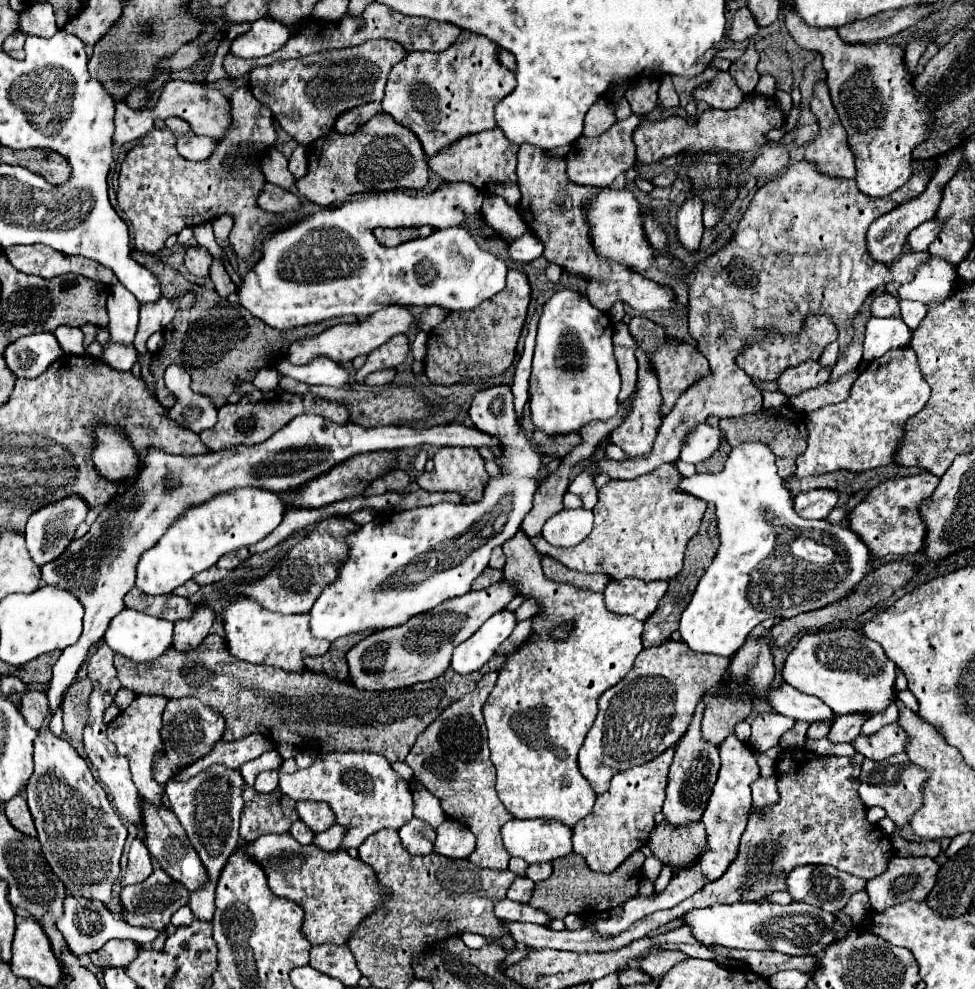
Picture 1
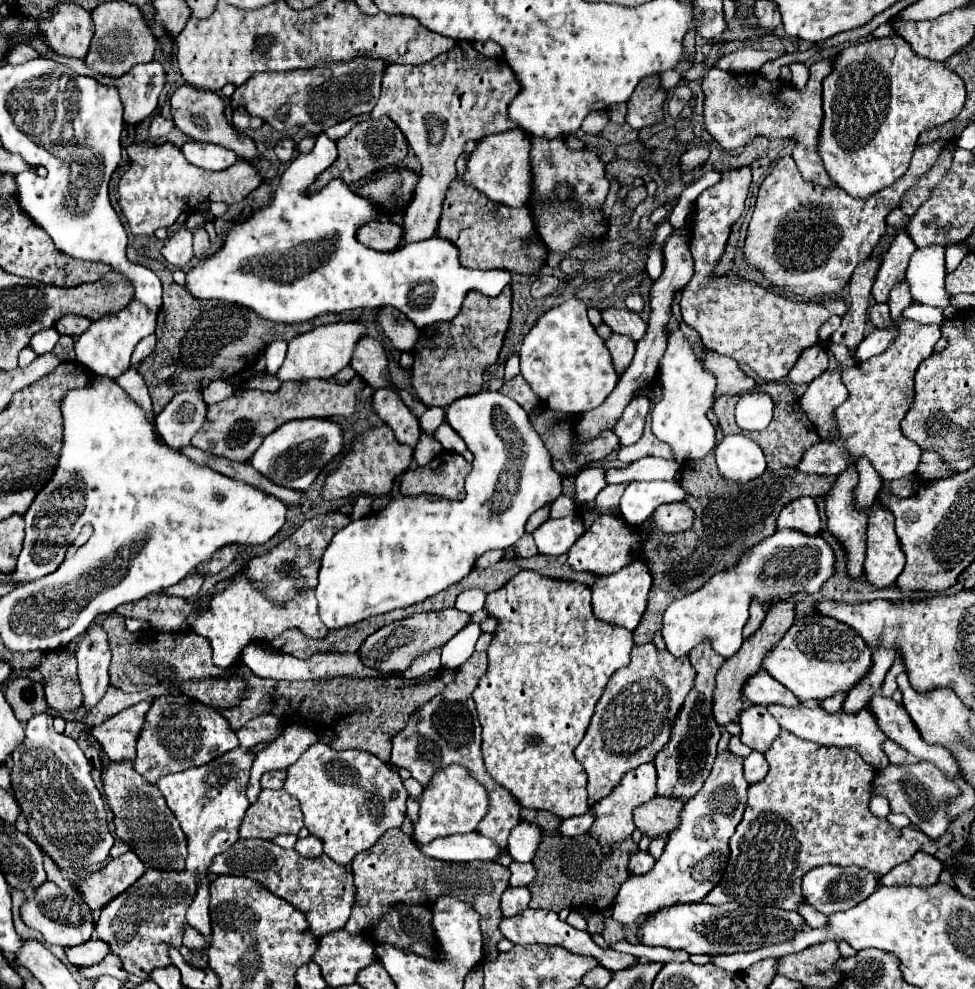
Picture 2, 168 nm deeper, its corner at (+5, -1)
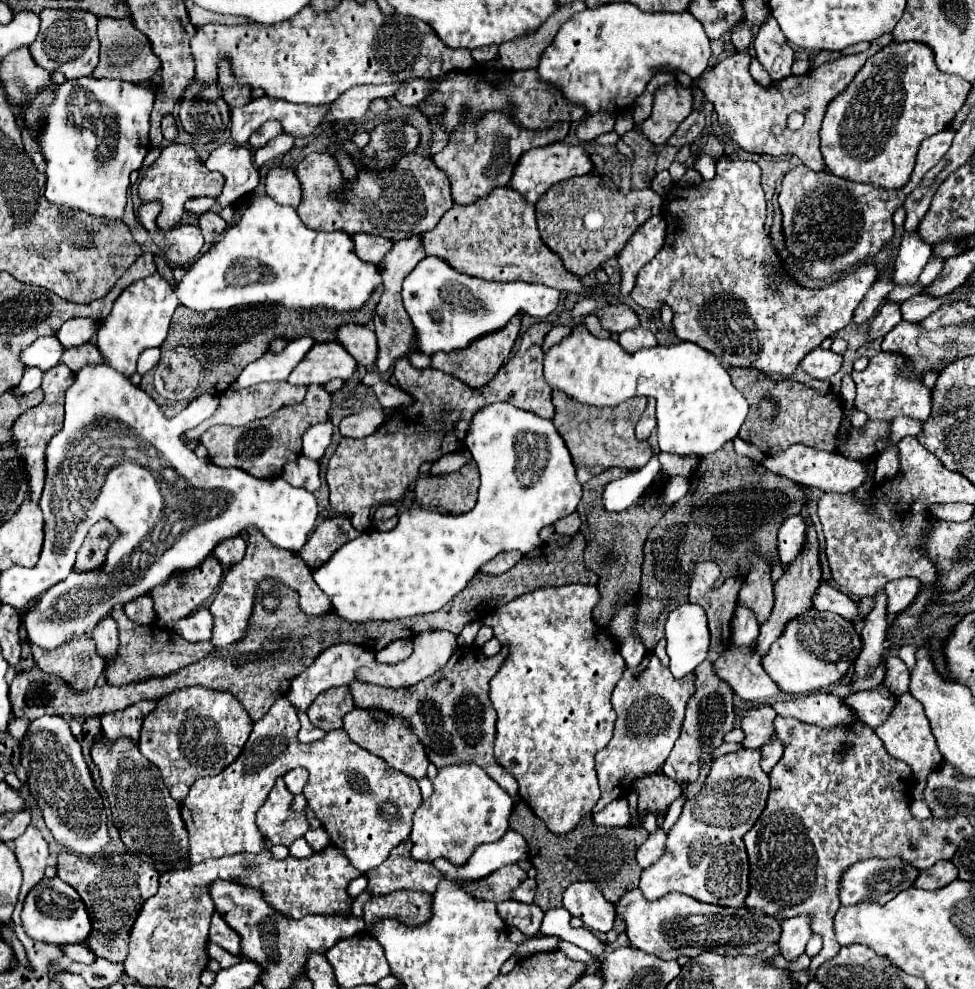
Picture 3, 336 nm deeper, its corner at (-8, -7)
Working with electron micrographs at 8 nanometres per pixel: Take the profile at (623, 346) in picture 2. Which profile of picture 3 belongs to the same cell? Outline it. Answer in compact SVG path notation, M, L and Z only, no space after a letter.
M644 326L622 332L618 342L620 342L620 346L622 346L628 354L634 354L634 352L638 352L638 350L642 350L642 348L652 348L652 346L658 344L656 338L654 338L654 334L652 334L648 328L644 328Z

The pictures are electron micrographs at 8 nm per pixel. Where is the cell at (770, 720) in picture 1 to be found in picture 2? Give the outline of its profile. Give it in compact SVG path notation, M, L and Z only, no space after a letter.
M799 702L799 708L781 708L781 704L771 704L771 706L767 706L767 710L777 718L781 728L793 732L799 738L805 738L805 740L811 740L811 742L817 742L823 746L855 746L859 750L859 754L863 756L863 760L879 770L889 764L887 756L883 752L885 734L881 732L881 728L877 726L877 722L869 710L855 712L855 714L847 714L847 712L839 710L835 714L829 714L819 704L815 704L811 708L811 704L807 704L807 702Z

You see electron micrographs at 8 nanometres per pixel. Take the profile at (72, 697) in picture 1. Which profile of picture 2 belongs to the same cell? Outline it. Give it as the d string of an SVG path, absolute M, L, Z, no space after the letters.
M61 648L59 652L45 652L37 670L43 676L47 702L53 708L71 710L83 704L75 656L67 648Z

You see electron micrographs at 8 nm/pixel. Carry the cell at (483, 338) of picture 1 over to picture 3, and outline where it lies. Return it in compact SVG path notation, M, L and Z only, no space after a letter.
M516 314L504 328L500 328L496 332L490 332L490 334L484 334L482 338L476 338L474 342L470 342L462 350L432 354L432 368L446 372L446 374L458 378L460 382L466 382L466 386L470 386L470 388L480 388L480 386L488 384L494 378L494 374L498 372L498 368L510 356L510 350L514 346L518 330L520 330L520 318L522 318L522 314Z

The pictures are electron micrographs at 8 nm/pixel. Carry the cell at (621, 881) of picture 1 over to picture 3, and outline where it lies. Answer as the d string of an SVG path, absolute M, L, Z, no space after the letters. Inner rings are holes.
M516 804L510 816L510 828L522 834L530 848L530 862L538 868L536 874L536 898L534 902L542 906L544 912L552 908L562 908L564 890L580 880L592 882L608 902L616 904L628 890L638 886L642 868L636 862L636 850L646 842L648 832L644 828L598 828L592 816L584 816L580 824L570 834L554 834L548 826L536 818L528 804ZM636 866L636 868L634 868Z

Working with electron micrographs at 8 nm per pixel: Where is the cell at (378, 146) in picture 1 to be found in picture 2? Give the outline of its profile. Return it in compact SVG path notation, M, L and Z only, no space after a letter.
M369 118L369 120L363 120L361 124L355 124L345 138L337 140L337 148L339 148L339 158L329 170L325 170L317 178L317 188L325 186L333 178L343 178L347 184L353 184L407 156L407 140L391 118L377 118L377 120Z

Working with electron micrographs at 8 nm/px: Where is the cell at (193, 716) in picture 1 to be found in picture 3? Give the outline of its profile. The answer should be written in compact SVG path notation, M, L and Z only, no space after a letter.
M202 686L176 690L158 700L158 706L140 732L140 752L160 770L174 800L182 800L188 788L204 776L214 776L232 764L242 752L252 730L252 720L228 692L214 692Z

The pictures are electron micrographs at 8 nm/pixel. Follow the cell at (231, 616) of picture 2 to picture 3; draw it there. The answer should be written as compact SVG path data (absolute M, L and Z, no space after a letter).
M248 530L248 540L250 540L250 550L246 550L246 556L242 558L242 562L238 562L236 566L232 566L232 570L226 572L224 580L218 586L216 598L210 604L210 612L214 616L212 644L216 650L226 648L226 646L246 638L258 586L260 586L260 582L264 582L268 578L274 578L276 582L282 582L282 584L294 588L300 594L300 610L308 618L326 616L332 608L328 602L328 596L314 582L312 570L304 564L304 560L296 552L288 552L288 550L280 550L278 546L272 546L272 542L268 542L258 530Z

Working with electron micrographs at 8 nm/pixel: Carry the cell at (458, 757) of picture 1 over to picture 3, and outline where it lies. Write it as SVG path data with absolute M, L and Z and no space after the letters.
M458 646L456 654L452 654L452 658L448 660L448 664L444 668L440 668L436 674L432 674L430 678L410 686L410 688L400 688L400 690L384 690L380 686L372 686L366 682L352 682L350 692L354 696L354 704L358 708L378 708L382 712L400 716L402 720L406 720L410 724L410 730L418 736L420 744L426 750L426 756L430 760L430 764L434 764L438 770L452 766L452 764L462 764L462 762L470 762L480 766L494 782L500 784L500 788L504 788L510 798L514 800L514 804L520 802L520 794L518 794L518 784L514 782L514 778L494 760L494 738L496 738L496 712L488 700L488 682L490 678L496 674L496 670L500 668L500 664L506 658L506 650L500 650L496 656L486 658L482 654L480 648L474 646Z

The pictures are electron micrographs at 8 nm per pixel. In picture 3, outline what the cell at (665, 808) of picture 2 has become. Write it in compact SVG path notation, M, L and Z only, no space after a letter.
M652 774L652 778L640 778L640 782L636 782L634 790L638 792L638 810L640 810L640 814L652 812L656 816L666 814L670 804L672 804L672 800L680 798L680 794L682 794L682 786L672 782L666 774Z

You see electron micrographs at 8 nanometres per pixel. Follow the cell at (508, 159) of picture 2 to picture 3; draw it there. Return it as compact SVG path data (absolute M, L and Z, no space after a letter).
M554 142L554 144L532 148L532 150L524 152L518 158L518 162L516 162L514 170L512 170L508 186L512 190L520 192L530 204L536 204L548 192L548 188L552 188L556 182L572 178L572 176L588 174L590 170L592 170L592 160L590 160L584 146L580 146L580 144L568 146L568 144L562 144L562 142Z

